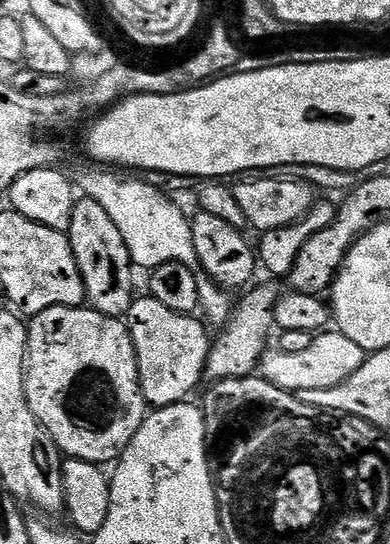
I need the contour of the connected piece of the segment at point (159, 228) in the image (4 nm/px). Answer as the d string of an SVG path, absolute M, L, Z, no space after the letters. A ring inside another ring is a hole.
M101 171L105 172L83 173L81 184L79 180L80 191L88 199L99 202L103 210L107 210L119 234L123 234L123 242L127 242L127 250L138 269L152 270L163 262L183 262L190 266L198 263L190 217L185 217L184 210L173 201L176 199L172 195L145 184L141 178L124 180L113 173L116 171Z

